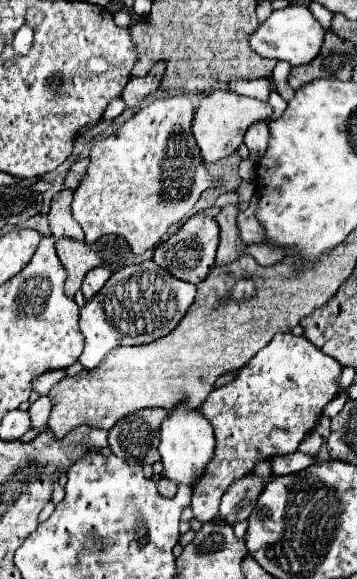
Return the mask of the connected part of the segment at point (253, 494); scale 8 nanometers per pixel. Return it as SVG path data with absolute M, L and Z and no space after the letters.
M249 474L247 478L241 478L239 482L233 482L221 498L219 506L219 518L231 526L237 522L245 522L263 490L265 482Z

